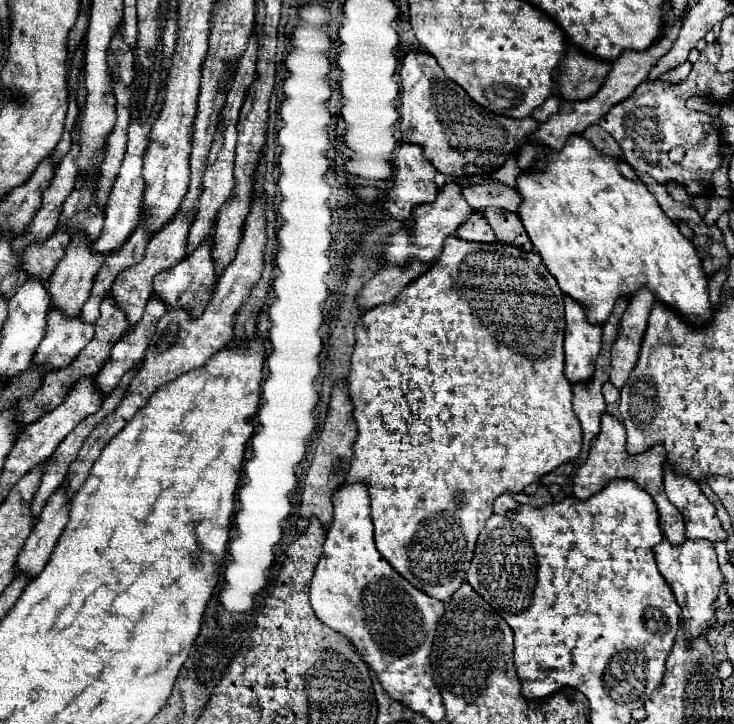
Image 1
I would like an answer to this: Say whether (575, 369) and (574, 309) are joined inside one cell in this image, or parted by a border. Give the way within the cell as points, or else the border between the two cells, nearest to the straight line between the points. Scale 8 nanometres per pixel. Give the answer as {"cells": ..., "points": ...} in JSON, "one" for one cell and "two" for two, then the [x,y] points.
{"cells":"one","points":[[580,371]]}

